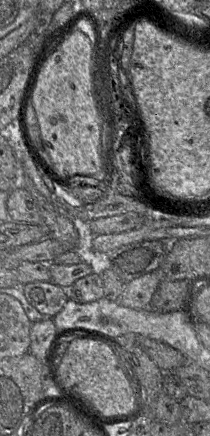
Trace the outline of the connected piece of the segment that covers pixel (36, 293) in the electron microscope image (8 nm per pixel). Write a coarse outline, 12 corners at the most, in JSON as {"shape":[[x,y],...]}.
{"shape":[[50,282],[23,286],[27,301],[54,317],[70,299]]}

